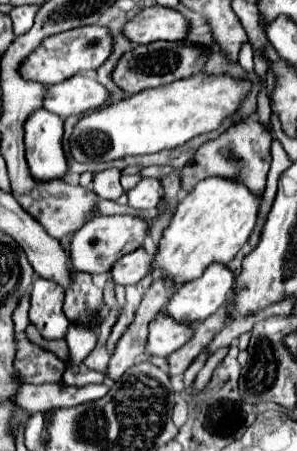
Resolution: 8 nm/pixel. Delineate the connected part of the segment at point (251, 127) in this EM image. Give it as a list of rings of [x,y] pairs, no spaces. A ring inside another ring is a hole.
[[[255,117],[241,119],[233,123],[229,129],[225,129],[223,133],[219,133],[219,137],[205,141],[197,149],[193,157],[193,165],[185,165],[181,169],[181,175],[179,175],[181,189],[189,193],[199,183],[199,179],[223,175],[225,179],[241,179],[241,183],[245,183],[249,191],[253,191],[253,195],[263,195],[267,171],[271,165],[269,147],[271,147],[271,135],[263,129],[263,125]]]

